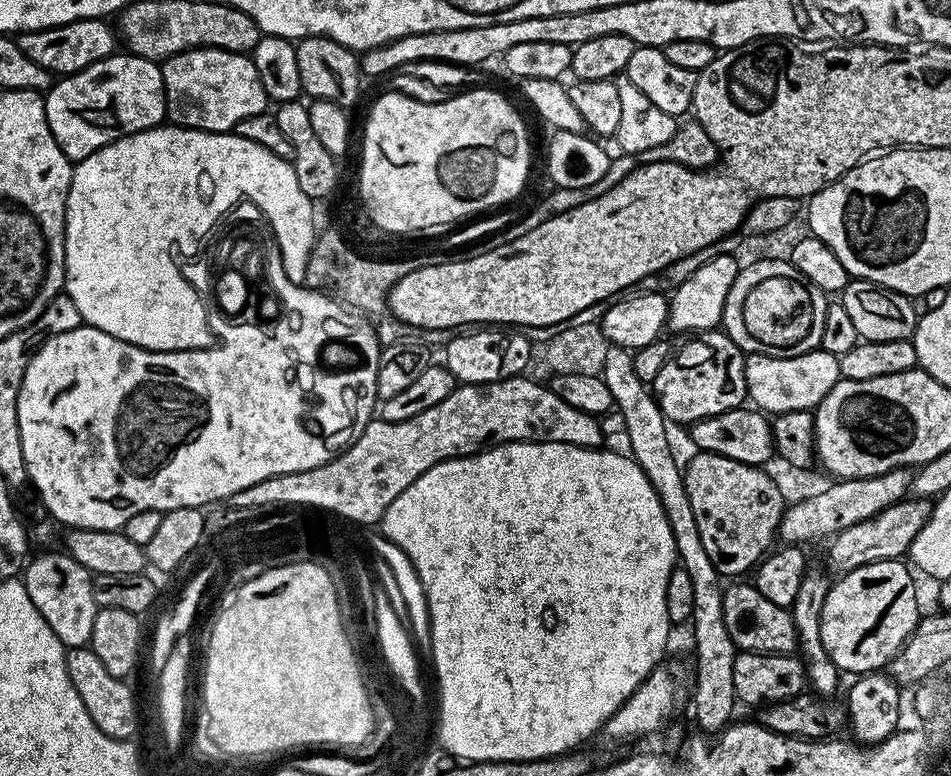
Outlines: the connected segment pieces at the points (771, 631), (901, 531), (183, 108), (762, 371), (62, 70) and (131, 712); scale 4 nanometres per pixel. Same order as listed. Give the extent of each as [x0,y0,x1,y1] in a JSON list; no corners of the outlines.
[[722,582,798,654],[827,498,930,574],[162,48,270,132],[744,350,840,414],[15,18,118,78],[64,646,136,741]]

